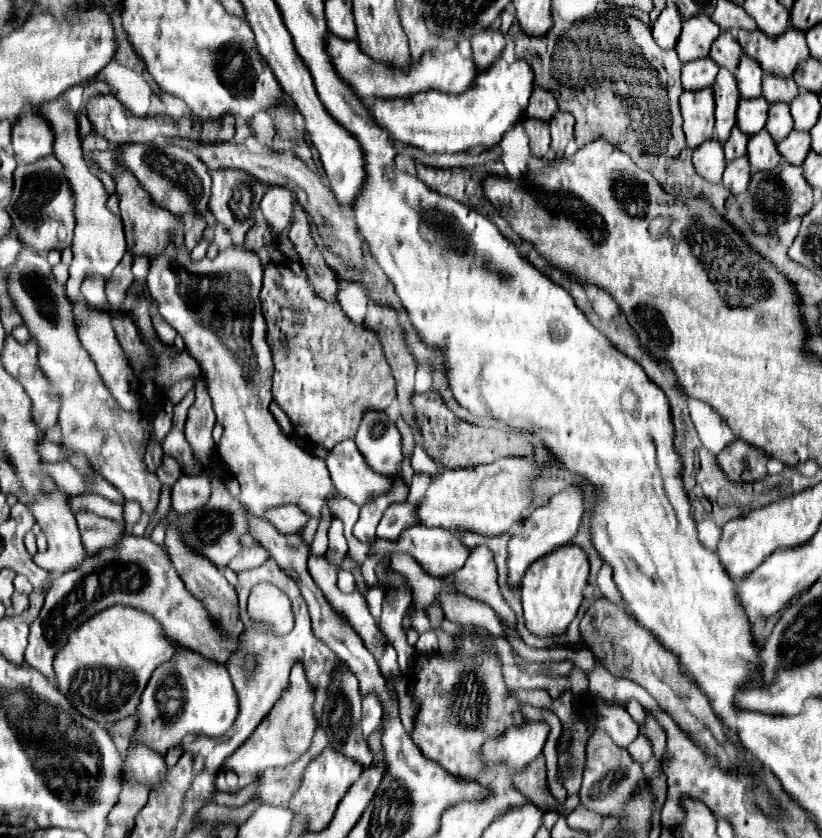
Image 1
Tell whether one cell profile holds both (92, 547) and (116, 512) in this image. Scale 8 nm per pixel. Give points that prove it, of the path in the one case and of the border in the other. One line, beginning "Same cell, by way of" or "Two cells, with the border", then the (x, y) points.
Two cells, with the border (74, 513), (77, 513), (78, 511), (80, 511), (80, 509), (87, 509), (88, 511), (97, 513), (98, 515), (116, 521), (122, 521)

